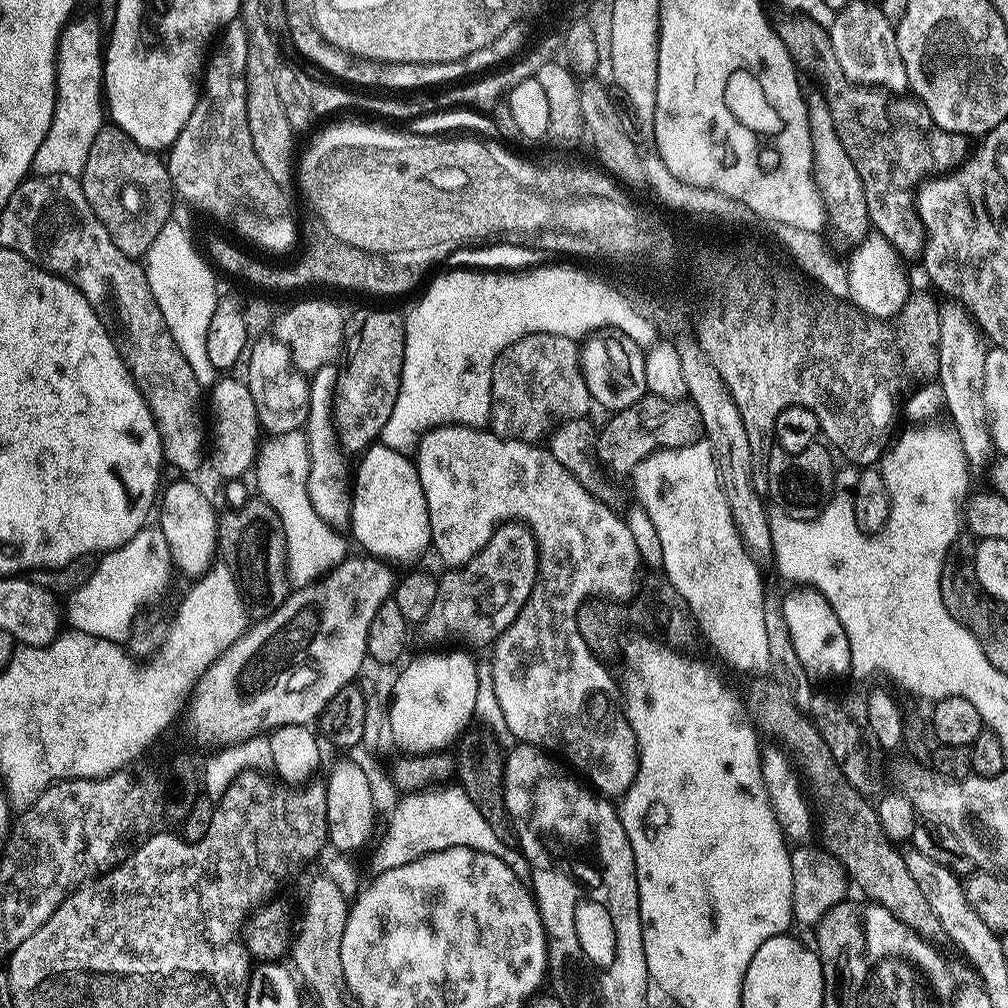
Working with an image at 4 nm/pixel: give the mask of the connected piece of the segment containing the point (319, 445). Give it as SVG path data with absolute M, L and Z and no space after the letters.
M329 362L311 373L308 401L306 403L308 437L308 493L310 502L316 506L320 517L337 530L349 527L352 514L352 484L350 483L350 466L340 460L342 449L336 438L336 429L332 422L332 392L336 389L338 368Z

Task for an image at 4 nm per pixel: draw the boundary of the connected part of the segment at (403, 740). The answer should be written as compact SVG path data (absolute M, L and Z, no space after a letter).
M428 652L425 656L416 656L400 672L396 685L392 688L392 705L386 708L386 728L392 731L392 740L404 754L421 752L439 752L455 745L464 735L468 724L476 716L478 698L478 664L472 661L468 652Z

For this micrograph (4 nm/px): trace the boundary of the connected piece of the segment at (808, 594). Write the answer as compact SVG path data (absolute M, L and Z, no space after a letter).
M802 586L791 590L793 592L783 597L782 603L786 626L790 626L790 638L794 638L798 662L802 662L808 677L817 681L828 680L831 676L847 677L852 671L850 642L846 638L846 630L842 630L842 624L838 622L838 616L818 592Z

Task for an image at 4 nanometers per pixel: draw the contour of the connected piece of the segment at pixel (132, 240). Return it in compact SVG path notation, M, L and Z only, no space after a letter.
M105 126L100 129L98 138L94 138L94 146L90 146L90 158L86 158L86 166L78 179L84 187L86 202L90 202L94 214L102 222L102 226L106 226L114 246L118 246L118 250L122 250L122 254L127 256L147 257L154 238L158 238L158 230L162 230L162 226L166 226L173 219L174 193L165 161L157 153L136 147L119 128Z

